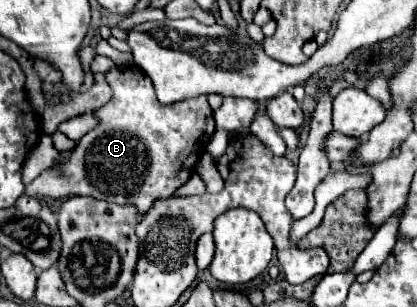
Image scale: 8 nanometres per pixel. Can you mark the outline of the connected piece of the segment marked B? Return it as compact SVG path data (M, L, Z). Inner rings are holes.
M116 66L106 72L106 82L112 88L112 100L96 110L98 126L84 134L76 148L62 152L56 166L44 170L34 182L26 186L26 194L32 198L66 198L66 196L92 196L96 200L114 202L120 206L136 206L142 214L152 206L156 198L172 196L180 186L184 186L190 176L192 168L206 150L216 126L212 118L212 110L208 106L206 96L190 98L184 102L176 102L172 106L160 106L156 102L156 94L152 90L150 78L136 66Z

